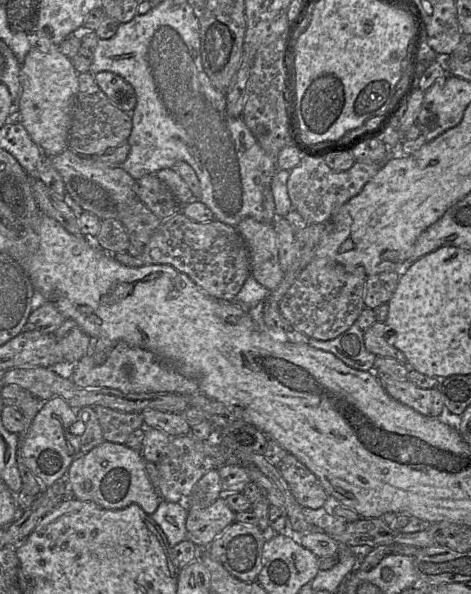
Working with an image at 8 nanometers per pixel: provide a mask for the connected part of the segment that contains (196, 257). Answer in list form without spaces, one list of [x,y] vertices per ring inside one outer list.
[[[180,212],[162,223],[139,256],[112,254],[122,265],[141,267],[166,264],[186,274],[203,292],[218,300],[232,301],[250,276],[250,254],[235,227],[213,220],[197,223]]]

